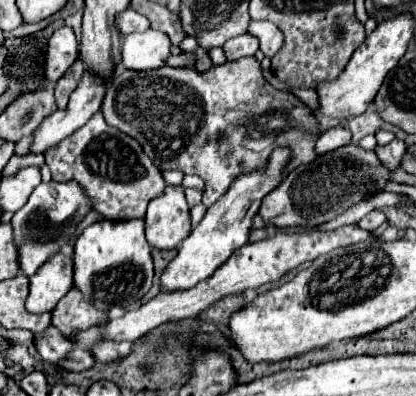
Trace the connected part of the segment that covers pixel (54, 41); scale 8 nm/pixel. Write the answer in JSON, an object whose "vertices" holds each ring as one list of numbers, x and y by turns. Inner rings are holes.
{"vertices":[[68,26,58,28,48,44,46,44,46,60,44,60,44,76,46,80,60,80,64,72,72,66,72,62,78,58,78,42,74,32]]}

